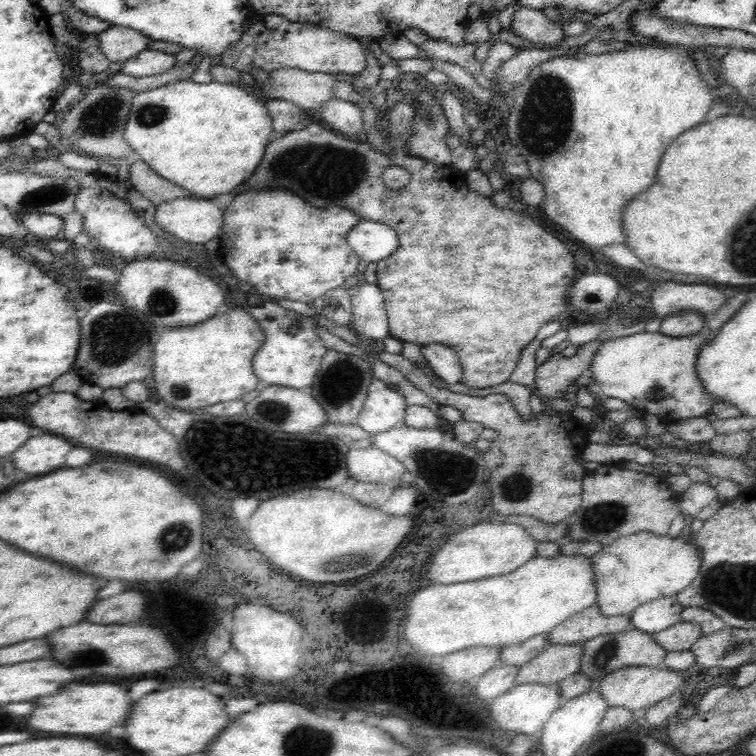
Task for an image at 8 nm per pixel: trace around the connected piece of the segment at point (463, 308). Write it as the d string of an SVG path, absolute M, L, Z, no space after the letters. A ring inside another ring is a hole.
M321 122L311 123L302 128L302 130L293 130L284 135L272 137L265 148L262 162L256 166L254 174L244 182L246 186L242 184L242 186L236 188L236 194L246 192L246 190L284 188L284 190L290 190L290 192L298 192L300 198L304 198L306 202L310 202L316 208L324 208L324 206L332 206L334 204L334 206L340 206L340 208L350 209L361 219L380 222L394 229L399 240L397 249L394 253L377 262L377 285L381 288L382 295L384 295L389 336L421 346L428 346L432 342L449 346L449 348L456 351L457 357L460 359L460 363L462 363L462 383L466 384L466 386L470 386L470 388L486 388L487 386L506 382L512 374L524 347L537 335L539 328L547 322L560 319L565 310L568 309L566 292L570 290L569 286L574 282L575 264L574 256L568 252L564 242L556 238L554 234L547 232L544 226L534 222L530 216L526 216L522 211L500 208L492 198L488 199L488 197L473 193L467 185L465 173L458 171L451 165L437 166L428 160L424 160L424 158L409 154L381 154L374 147L370 147L367 142L362 143L347 139L346 136L327 128ZM390 166L402 166L402 168L410 172L412 179L407 188L394 191L384 185L384 170L390 168Z

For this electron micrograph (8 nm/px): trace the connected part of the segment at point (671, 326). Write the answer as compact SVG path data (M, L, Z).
M699 310L679 311L663 317L659 331L664 336L673 336L674 338L690 336L699 331L703 332L708 318Z

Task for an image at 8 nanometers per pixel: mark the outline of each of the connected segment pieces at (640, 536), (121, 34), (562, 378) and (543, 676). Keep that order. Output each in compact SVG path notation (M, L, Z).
M638 532L616 538L614 542L603 545L600 552L591 556L593 580L596 583L596 602L602 616L618 616L634 612L644 602L656 600L662 596L673 596L692 584L700 568L701 550L697 548L689 537L689 541L682 539L682 536L675 538L656 536L651 532Z
M114 26L97 34L102 54L110 62L124 62L148 49L152 38L129 27Z
M598 339L591 340L577 348L576 354L571 357L562 356L560 353L553 353L544 363L538 365L535 370L535 386L537 392L546 398L563 398L567 386L574 384L575 380L584 372L588 371L590 363L600 348Z
M584 644L548 645L520 667L513 686L518 684L555 684L579 672Z

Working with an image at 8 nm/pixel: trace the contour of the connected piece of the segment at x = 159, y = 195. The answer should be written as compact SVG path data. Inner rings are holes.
M137 157L131 160L129 177L133 188L153 202L154 206L160 202L168 202L174 198L190 198L192 193L180 186L161 178L148 164Z

